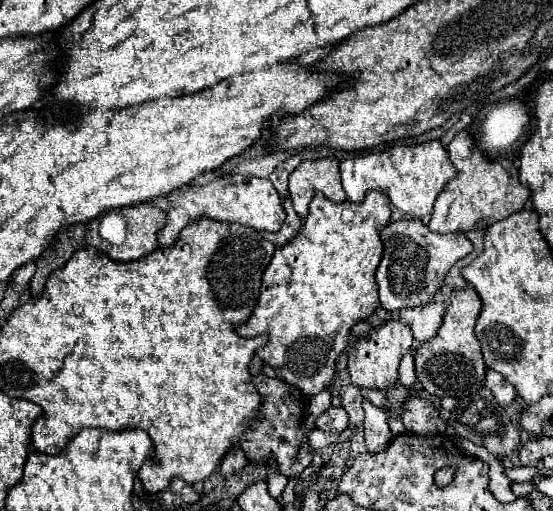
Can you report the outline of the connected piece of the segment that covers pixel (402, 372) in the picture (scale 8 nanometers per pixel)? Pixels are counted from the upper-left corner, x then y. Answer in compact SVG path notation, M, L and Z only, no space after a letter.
M415 344L401 360L399 364L399 382L405 386L405 388L411 388L417 380L417 374L415 374L415 350L417 350L419 344Z

